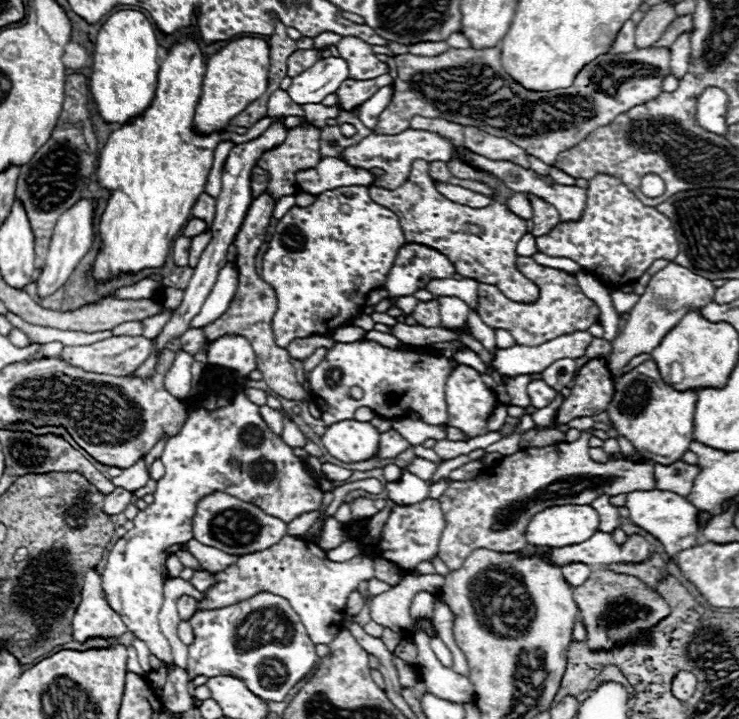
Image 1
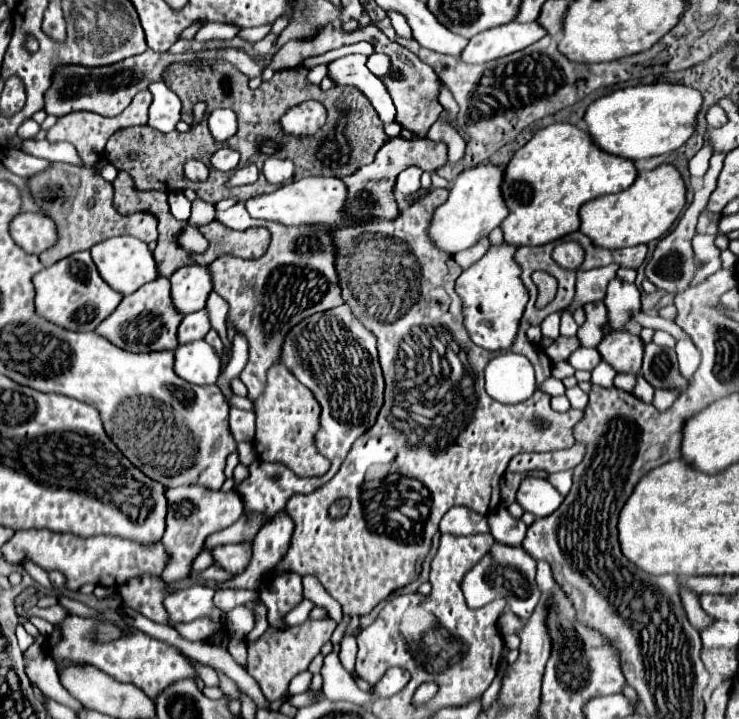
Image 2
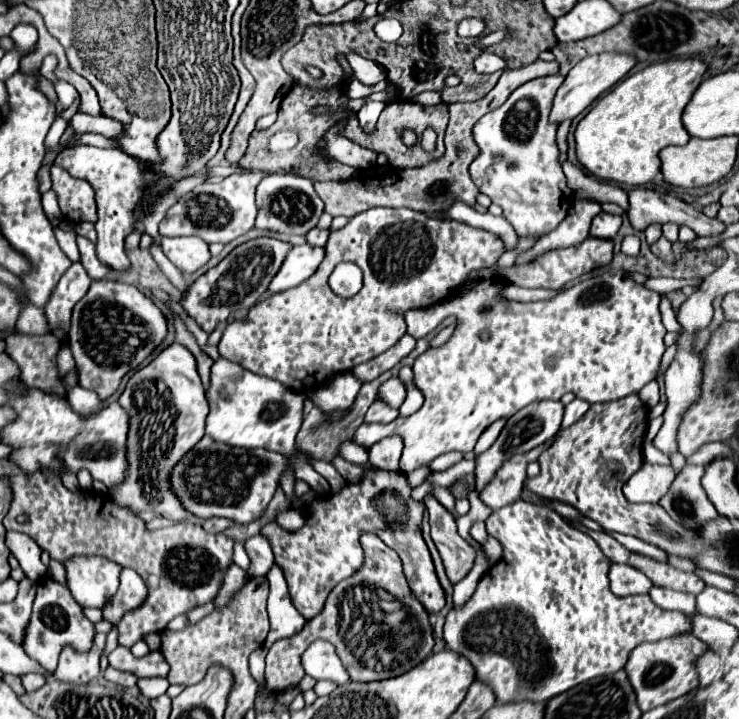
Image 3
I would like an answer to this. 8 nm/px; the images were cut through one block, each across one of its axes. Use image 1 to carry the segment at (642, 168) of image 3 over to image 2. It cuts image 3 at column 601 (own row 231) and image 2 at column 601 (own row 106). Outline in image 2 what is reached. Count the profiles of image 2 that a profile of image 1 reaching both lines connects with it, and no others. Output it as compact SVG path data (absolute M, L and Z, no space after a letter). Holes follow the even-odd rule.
M566 122L546 126L506 166L502 194L510 214L500 224L504 242L512 246L540 246L560 240L580 228L578 210L584 202L626 190L636 176L632 160L604 152L586 130Z

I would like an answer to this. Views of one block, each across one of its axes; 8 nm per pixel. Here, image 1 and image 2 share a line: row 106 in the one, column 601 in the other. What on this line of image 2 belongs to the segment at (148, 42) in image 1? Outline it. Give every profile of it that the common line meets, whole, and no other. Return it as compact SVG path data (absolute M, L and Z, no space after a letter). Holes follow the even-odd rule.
M638 84L620 88L592 102L584 114L588 134L606 152L642 160L678 150L696 130L696 116L702 106L702 94L682 84Z

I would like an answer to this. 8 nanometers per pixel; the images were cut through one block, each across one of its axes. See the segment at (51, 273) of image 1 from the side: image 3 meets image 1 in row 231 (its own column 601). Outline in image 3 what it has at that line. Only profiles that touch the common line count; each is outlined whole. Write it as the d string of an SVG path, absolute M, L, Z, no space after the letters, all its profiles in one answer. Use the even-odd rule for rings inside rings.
M604 52L604 54L596 54L596 56L588 56L584 60L580 60L570 74L566 76L566 80L562 82L562 86L558 88L554 102L552 102L552 110L550 110L550 120L552 124L562 124L564 120L572 120L576 118L584 108L588 108L602 92L606 92L610 86L614 86L618 80L622 80L630 68L636 64L636 60L632 56L626 54L616 54L616 52Z

